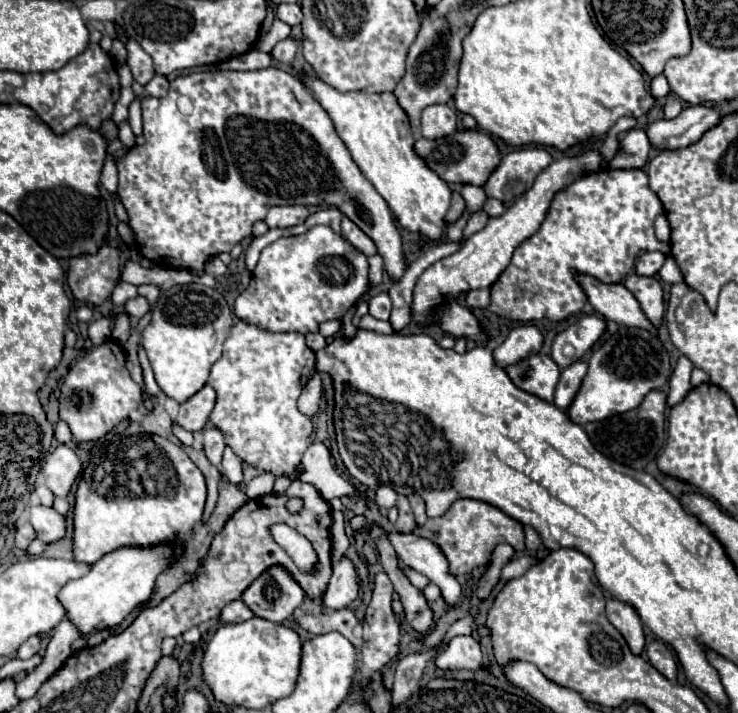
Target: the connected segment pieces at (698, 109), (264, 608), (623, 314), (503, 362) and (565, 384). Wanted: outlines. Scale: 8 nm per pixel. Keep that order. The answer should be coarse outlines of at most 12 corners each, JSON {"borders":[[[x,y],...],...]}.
{"borders":[[[694,105],[646,127],[652,149],[684,149],[722,121]],[[272,567],[242,601],[262,619],[282,623],[304,591]],[[578,275],[590,305],[626,327],[658,329],[624,285]],[[532,323],[514,327],[494,349],[502,369],[536,355],[542,335]],[[576,361],[562,371],[554,405],[568,411],[588,365]]]}

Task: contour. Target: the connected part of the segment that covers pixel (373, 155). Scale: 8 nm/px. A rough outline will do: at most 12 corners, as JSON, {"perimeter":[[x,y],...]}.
{"perimeter":[[302,85],[400,225],[444,233],[450,187],[394,93]]}

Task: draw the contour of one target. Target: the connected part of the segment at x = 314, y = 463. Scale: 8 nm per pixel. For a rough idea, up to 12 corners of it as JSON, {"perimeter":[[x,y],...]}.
{"perimeter":[[328,447],[306,449],[298,479],[326,501],[352,497],[354,487],[334,471]]}

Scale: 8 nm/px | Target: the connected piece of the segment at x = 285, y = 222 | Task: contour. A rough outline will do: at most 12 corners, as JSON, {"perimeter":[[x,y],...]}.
{"perimeter":[[304,205],[270,207],[268,227],[294,227],[306,221]]}

